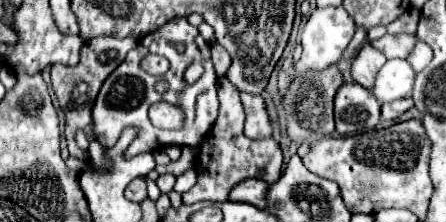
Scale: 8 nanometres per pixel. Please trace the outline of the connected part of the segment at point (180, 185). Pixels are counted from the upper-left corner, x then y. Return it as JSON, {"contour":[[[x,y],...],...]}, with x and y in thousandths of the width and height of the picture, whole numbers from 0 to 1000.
{"contour":[[[417,761],[417,770],[395,806],[390,851],[395,851],[399,869],[417,869],[435,824],[439,824],[439,770],[435,770],[435,761]]]}

